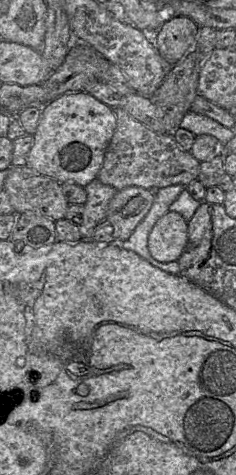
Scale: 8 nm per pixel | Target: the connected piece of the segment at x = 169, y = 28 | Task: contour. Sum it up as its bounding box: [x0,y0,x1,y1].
[157,16,199,65]

